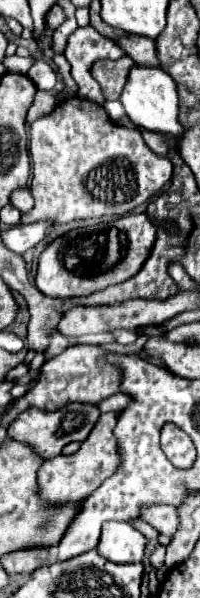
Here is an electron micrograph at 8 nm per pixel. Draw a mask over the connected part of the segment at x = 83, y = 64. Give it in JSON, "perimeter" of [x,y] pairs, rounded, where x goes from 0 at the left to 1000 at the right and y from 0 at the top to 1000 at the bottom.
{"perimeter":[[[430,42],[430,45],[390,45],[340,62],[320,92],[360,109],[360,132],[390,142],[390,162],[520,176],[500,142],[460,129],[450,112],[490,99],[620,95],[620,85],[540,62],[510,62],[470,45]]]}

